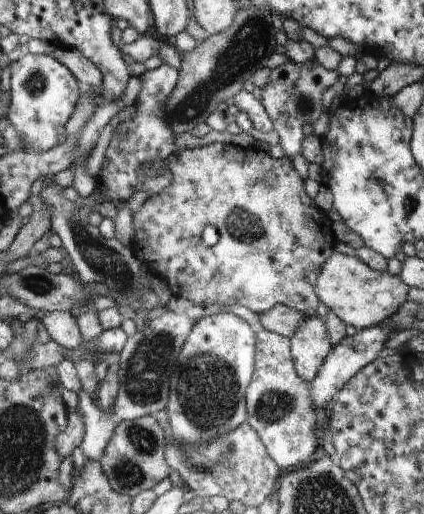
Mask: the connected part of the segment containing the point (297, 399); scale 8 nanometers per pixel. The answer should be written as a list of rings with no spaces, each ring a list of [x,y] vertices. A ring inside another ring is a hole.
[[[268,330],[257,332],[257,364],[255,374],[247,388],[247,420],[257,432],[269,458],[285,470],[303,466],[317,450],[315,440],[315,414],[311,408],[312,383],[300,377],[291,353],[291,340]]]

